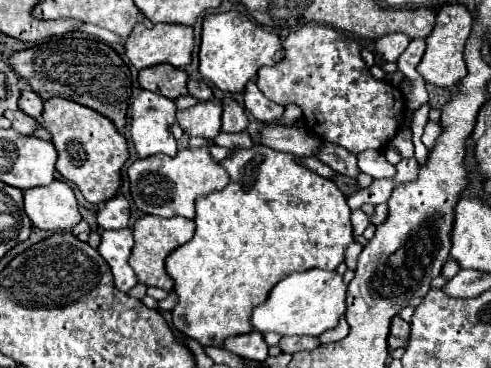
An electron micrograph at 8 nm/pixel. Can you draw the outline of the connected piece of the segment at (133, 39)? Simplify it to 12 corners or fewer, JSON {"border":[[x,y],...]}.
{"border":[[136,24],[126,56],[138,70],[188,66],[192,28]]}

